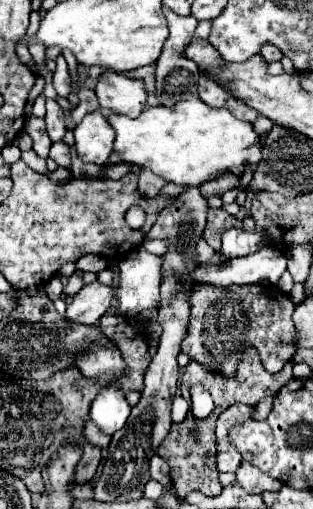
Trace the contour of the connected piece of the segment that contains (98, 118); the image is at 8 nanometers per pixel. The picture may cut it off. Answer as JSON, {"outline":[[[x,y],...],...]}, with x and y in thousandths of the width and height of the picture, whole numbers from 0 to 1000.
{"outline":[[[319,218],[275,222],[256,246],[236,253],[236,269],[249,308],[268,320],[307,320],[307,324],[345,320],[345,308],[364,297],[371,261]]]}

